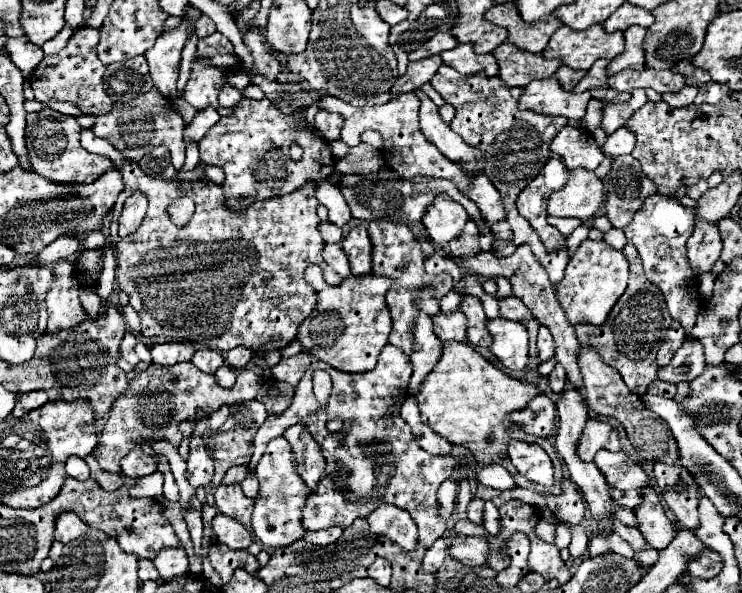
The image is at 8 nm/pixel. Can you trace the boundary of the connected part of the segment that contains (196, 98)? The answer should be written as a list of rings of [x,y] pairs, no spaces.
[[[198,55],[192,61],[190,81],[186,83],[184,99],[196,109],[204,109],[208,105],[218,107],[218,93],[226,83],[226,73],[220,67],[208,63],[208,59],[200,59]]]

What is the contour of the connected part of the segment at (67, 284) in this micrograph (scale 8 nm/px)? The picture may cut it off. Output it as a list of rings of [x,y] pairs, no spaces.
[[[58,263],[52,273],[56,279],[46,295],[48,307],[48,333],[56,333],[60,329],[70,329],[84,321],[84,309],[78,299],[80,283],[74,275],[72,263]]]

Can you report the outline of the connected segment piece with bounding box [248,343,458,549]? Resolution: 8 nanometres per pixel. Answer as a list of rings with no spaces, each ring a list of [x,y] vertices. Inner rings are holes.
[[[390,343],[382,349],[378,365],[368,373],[340,373],[324,361],[316,361],[296,385],[296,395],[290,409],[264,421],[254,437],[252,459],[248,463],[250,469],[254,469],[260,461],[266,443],[292,427],[292,421],[304,423],[322,449],[326,469],[314,493],[308,495],[308,503],[304,503],[304,515],[300,519],[304,529],[320,531],[334,525],[344,529],[352,525],[354,519],[368,517],[368,513],[382,503],[392,503],[412,515],[420,535],[418,543],[424,549],[432,547],[436,539],[444,537],[446,521],[438,515],[436,493],[442,481],[446,481],[456,469],[458,461],[452,455],[440,457],[422,451],[416,445],[408,423],[404,423],[400,417],[400,405],[408,395],[410,375],[412,363],[408,355]],[[316,369],[322,369],[332,377],[332,393],[326,405],[320,405],[312,393],[312,373]],[[320,413],[326,413],[326,417],[344,417],[344,429],[340,433],[322,433]]]

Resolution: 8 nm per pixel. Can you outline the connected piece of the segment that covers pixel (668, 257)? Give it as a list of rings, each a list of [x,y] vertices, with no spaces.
[[[654,193],[642,203],[642,207],[636,211],[632,221],[622,229],[626,235],[626,241],[638,249],[646,279],[662,291],[672,319],[680,321],[686,331],[694,327],[696,315],[702,305],[700,293],[696,287],[698,279],[688,267],[688,257],[686,257],[686,241],[694,231],[694,221],[696,221],[694,211],[684,207],[678,199],[670,195]]]

